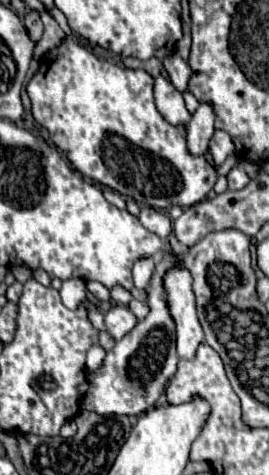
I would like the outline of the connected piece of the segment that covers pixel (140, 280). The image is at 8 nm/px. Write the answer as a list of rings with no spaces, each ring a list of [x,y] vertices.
[[[155,255],[151,259],[139,259],[139,263],[133,265],[133,283],[135,283],[137,289],[145,289],[147,287],[157,261],[159,261],[159,255]]]

